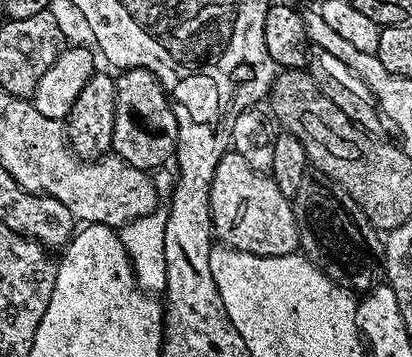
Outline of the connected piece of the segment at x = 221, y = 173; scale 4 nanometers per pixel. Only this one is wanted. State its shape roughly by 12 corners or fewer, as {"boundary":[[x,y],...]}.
{"boundary":[[228,150],[211,183],[222,247],[254,256],[299,248],[292,201]]}

